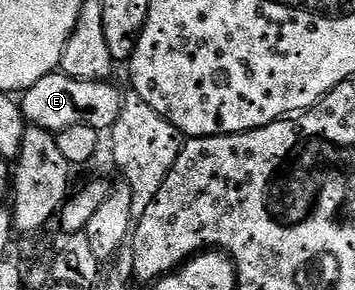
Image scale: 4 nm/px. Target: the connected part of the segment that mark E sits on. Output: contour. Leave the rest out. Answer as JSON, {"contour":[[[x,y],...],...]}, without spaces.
{"contour":[[[56,70],[22,93],[23,117],[28,125],[44,128],[56,134],[64,132],[74,124],[110,130],[121,114],[123,95],[122,91],[115,89],[107,80],[69,78],[63,71]]]}

